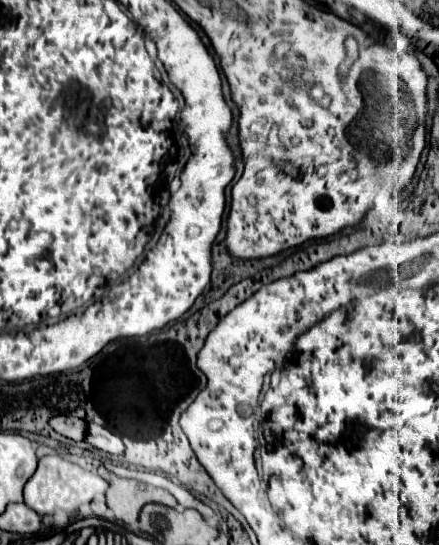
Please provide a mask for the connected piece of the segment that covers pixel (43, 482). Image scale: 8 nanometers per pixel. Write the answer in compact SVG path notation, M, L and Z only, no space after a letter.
M47 455L47 457L39 459L39 467L33 473L33 477L27 481L23 495L25 495L25 503L39 515L53 515L55 511L75 513L79 509L79 505L91 503L95 499L95 495L105 493L105 491L107 491L107 483L99 475L95 475L71 461L65 461L59 455Z

